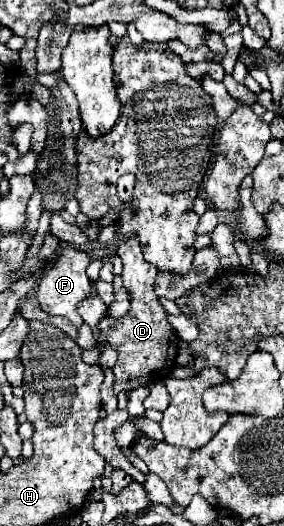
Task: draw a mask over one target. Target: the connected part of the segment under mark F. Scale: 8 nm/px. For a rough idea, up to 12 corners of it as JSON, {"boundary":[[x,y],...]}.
{"boundary":[[63,249],[41,277],[37,301],[75,327],[91,291],[91,257]]}

